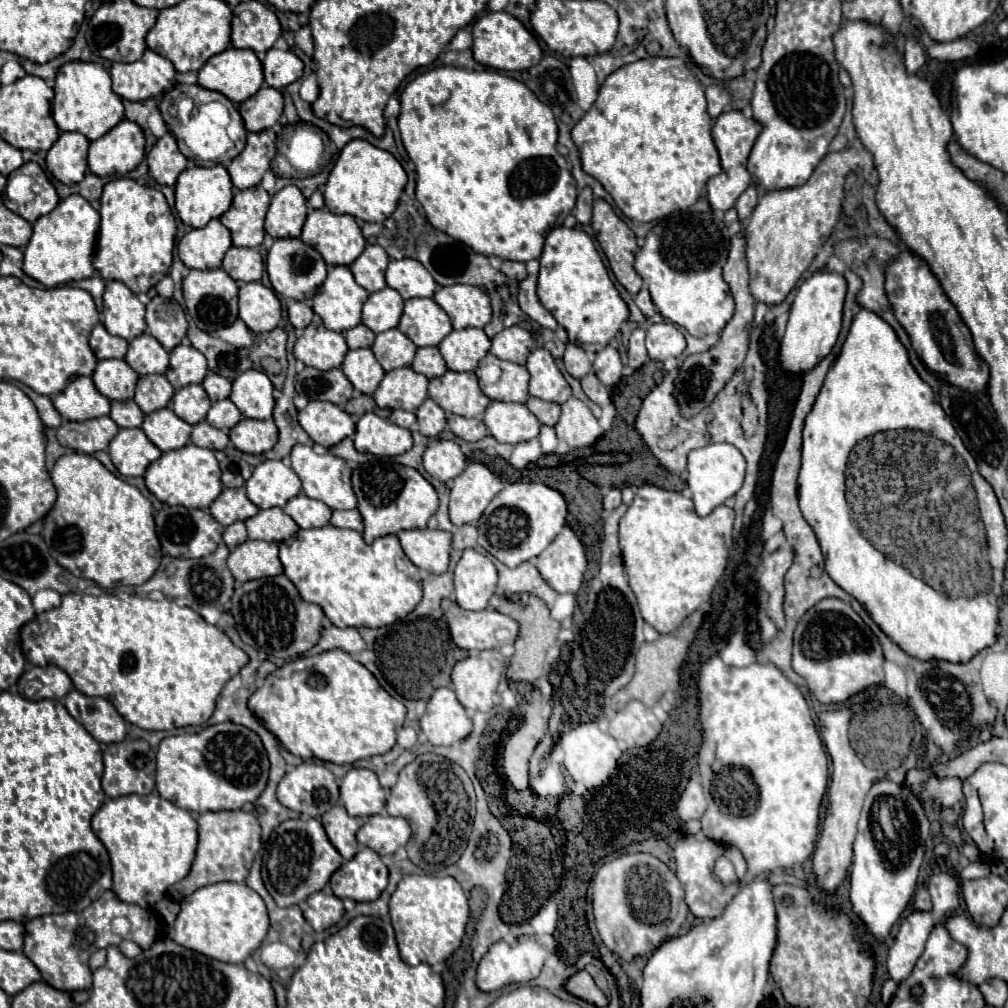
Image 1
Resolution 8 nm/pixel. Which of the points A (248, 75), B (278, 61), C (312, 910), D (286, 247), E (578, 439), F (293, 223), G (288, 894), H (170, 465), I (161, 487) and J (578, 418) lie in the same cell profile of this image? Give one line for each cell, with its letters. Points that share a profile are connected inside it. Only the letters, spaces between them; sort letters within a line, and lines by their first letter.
A
B
C
D
E J
F
G
H I

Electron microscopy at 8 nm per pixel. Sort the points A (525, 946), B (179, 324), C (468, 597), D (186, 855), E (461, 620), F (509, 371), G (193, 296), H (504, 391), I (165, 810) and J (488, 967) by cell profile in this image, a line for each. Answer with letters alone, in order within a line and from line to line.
A J
B
C
D I
E
F H
G

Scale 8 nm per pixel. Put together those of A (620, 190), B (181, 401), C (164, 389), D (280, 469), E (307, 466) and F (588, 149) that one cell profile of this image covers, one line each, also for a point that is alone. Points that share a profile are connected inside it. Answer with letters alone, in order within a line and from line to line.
A F
B
C
D
E

